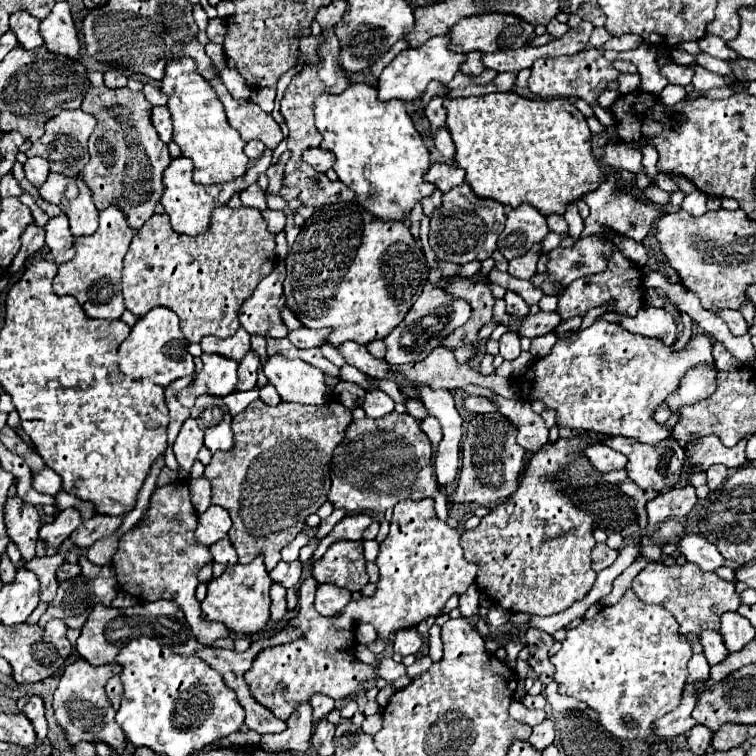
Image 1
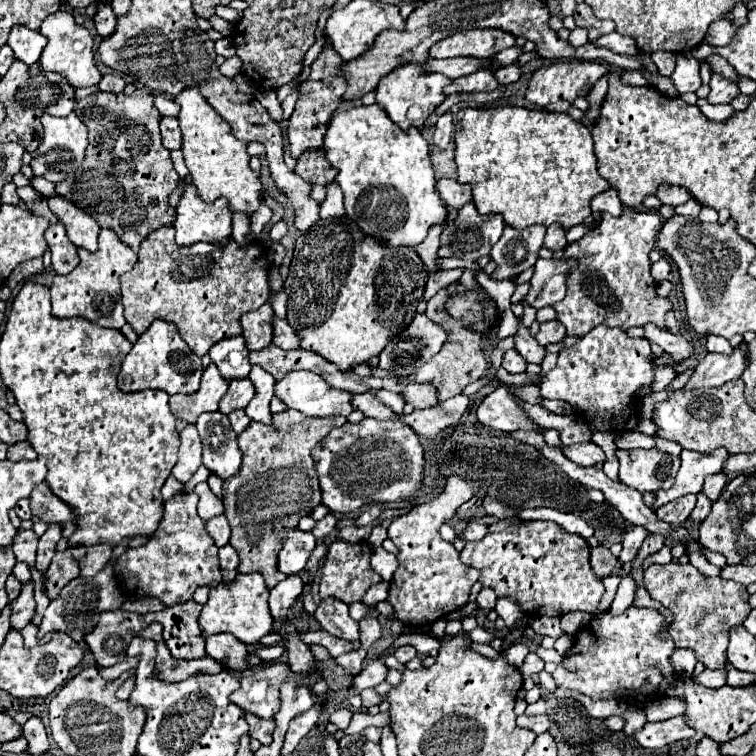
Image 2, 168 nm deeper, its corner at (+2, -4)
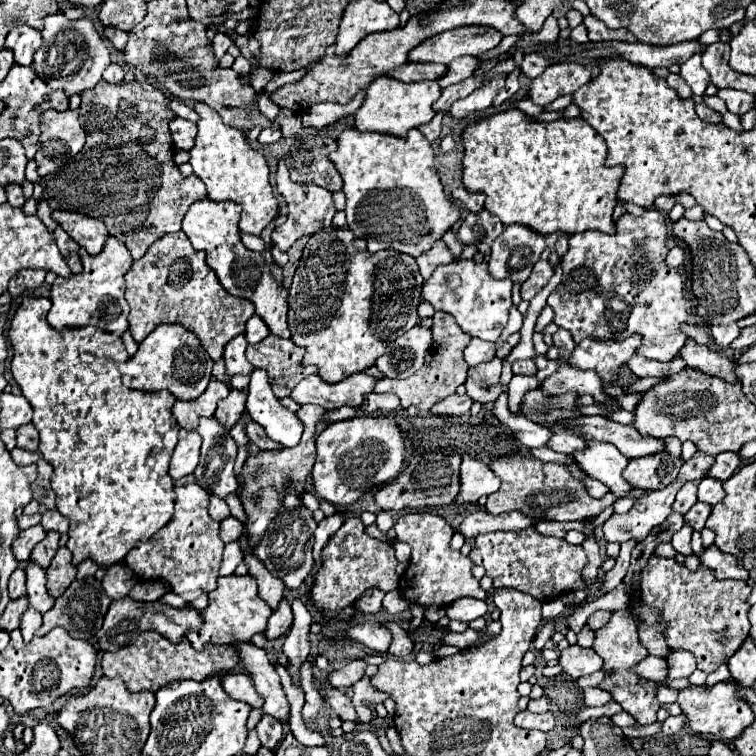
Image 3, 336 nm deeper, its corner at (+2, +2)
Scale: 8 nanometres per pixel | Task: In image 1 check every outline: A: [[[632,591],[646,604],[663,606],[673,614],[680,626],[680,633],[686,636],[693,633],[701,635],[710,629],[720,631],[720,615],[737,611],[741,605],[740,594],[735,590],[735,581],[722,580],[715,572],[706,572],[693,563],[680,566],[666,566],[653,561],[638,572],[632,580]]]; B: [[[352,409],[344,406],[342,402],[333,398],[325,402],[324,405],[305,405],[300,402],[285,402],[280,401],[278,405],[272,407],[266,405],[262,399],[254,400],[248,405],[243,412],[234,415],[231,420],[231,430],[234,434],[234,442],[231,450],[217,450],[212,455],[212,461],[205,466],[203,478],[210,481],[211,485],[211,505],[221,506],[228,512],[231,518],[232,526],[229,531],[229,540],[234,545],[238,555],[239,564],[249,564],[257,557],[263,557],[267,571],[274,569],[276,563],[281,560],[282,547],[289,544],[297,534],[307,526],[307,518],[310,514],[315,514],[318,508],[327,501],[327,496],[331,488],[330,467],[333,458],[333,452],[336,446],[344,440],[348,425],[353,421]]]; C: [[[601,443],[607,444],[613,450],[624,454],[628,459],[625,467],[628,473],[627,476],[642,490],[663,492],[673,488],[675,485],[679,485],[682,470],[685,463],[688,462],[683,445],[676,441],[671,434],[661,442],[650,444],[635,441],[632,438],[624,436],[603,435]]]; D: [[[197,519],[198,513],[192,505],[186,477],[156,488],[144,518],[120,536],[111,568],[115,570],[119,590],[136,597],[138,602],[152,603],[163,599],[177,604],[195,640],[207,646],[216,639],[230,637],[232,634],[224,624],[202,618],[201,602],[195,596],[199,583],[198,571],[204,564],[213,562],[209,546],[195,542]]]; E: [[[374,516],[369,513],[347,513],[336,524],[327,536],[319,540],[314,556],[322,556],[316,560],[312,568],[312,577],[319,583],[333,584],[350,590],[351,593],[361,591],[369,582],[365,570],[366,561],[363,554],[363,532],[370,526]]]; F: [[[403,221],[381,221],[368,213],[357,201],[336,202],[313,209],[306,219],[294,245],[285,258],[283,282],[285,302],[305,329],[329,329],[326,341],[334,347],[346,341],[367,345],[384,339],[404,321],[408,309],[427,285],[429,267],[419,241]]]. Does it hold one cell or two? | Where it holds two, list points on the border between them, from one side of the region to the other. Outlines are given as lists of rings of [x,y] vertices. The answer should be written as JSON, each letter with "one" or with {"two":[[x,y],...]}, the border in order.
{"A":"one","B":"one","C":"one","D":"one","E":{"two":[[361,541],[349,539],[336,540],[325,550],[323,556]]},"F":"one"}

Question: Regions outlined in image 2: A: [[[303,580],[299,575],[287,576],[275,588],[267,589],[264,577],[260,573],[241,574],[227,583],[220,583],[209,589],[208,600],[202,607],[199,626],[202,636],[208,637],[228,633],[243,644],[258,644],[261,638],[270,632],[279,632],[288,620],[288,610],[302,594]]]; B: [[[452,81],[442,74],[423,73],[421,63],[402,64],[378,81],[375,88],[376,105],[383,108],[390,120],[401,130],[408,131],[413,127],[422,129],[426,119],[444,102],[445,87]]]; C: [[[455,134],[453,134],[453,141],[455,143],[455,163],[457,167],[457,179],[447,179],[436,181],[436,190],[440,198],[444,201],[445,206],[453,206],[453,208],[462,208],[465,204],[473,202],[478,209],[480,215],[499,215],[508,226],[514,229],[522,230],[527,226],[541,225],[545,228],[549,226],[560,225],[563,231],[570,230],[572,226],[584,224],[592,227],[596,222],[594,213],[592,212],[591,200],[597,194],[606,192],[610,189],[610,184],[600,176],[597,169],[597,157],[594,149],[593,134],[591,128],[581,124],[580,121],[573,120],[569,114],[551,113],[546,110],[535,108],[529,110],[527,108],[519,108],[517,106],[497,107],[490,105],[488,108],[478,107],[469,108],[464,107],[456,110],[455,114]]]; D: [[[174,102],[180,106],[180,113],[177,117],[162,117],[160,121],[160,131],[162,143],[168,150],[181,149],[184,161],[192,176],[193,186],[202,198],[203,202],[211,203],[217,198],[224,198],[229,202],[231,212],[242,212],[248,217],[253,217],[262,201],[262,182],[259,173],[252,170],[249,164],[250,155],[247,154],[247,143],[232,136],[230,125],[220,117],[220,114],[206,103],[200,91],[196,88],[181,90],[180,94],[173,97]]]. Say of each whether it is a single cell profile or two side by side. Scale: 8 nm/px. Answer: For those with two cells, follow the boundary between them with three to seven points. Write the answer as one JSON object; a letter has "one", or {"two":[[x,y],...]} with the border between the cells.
{"A":{"two":[[269,589],[267,600],[269,613],[273,620],[271,627],[273,631]]},"B":"one","C":{"two":[[456,180],[469,185],[473,201]]},"D":{"two":[[177,117],[182,135],[181,148]]}}

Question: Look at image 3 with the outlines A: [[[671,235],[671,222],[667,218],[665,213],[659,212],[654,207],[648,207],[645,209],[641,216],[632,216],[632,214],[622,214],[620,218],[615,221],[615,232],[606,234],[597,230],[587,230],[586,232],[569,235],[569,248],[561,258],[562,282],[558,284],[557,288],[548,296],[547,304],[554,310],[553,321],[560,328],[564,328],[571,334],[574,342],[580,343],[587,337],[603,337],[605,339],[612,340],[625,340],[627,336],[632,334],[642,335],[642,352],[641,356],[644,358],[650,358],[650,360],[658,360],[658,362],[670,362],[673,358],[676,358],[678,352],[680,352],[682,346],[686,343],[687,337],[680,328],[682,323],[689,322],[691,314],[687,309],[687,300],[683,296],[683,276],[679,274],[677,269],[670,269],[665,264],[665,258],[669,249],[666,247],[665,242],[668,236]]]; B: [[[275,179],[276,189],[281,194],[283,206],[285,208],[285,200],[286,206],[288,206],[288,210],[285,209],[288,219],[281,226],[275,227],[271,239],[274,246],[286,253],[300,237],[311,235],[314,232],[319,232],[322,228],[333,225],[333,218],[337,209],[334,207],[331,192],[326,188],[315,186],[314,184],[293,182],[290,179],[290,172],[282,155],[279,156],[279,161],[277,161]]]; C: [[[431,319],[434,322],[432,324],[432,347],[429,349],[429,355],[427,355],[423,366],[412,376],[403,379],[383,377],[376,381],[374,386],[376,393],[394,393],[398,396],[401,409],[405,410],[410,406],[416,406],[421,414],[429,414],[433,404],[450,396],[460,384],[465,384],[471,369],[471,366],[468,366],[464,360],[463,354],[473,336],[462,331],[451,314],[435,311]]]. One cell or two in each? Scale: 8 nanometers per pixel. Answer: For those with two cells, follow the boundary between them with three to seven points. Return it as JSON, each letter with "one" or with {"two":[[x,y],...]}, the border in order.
{"A":"one","B":"one","C":"one"}

